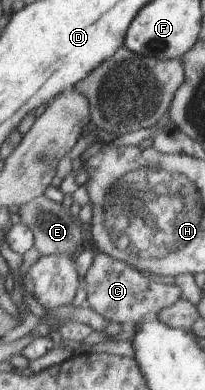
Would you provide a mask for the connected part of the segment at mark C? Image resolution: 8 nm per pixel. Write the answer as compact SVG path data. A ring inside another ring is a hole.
M100 252L94 256L93 264L84 278L88 290L85 305L124 327L135 326L142 321L157 317L167 307L175 305L182 296L180 286L148 280L146 276L142 276L142 271L130 263Z

